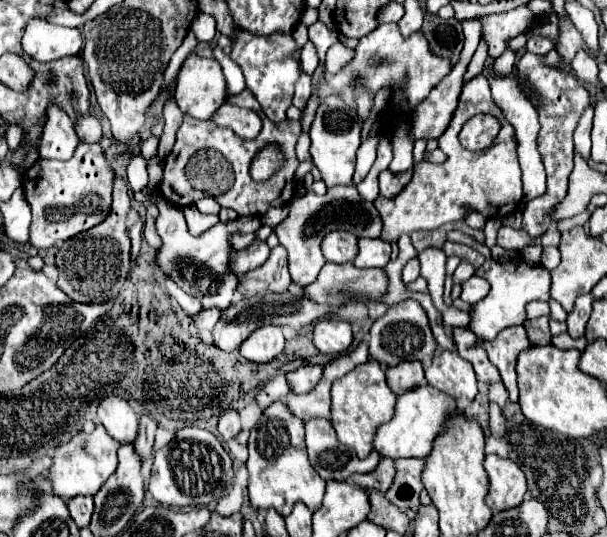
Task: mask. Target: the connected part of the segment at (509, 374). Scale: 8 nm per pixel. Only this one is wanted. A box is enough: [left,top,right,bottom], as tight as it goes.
[484,326,532,402]

